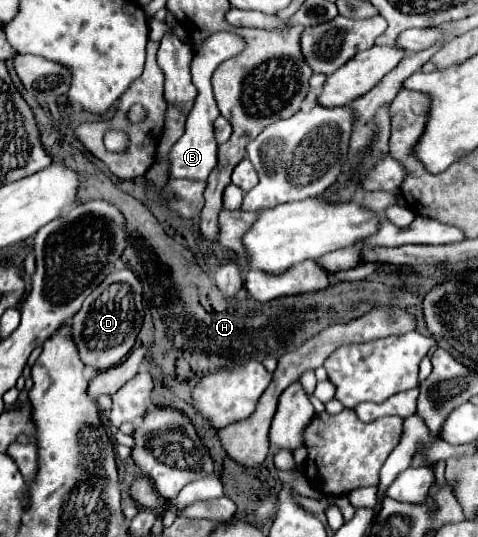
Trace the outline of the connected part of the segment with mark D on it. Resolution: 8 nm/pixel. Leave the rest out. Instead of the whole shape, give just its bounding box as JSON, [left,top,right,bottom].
[73,269,143,369]

